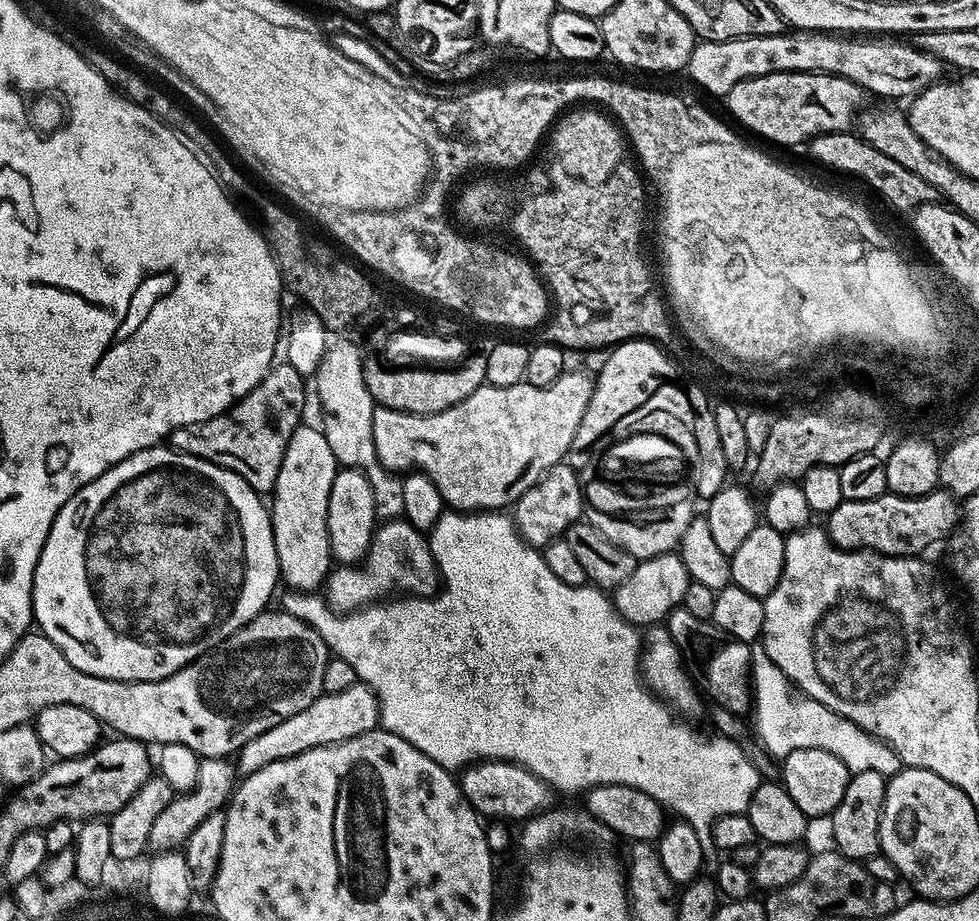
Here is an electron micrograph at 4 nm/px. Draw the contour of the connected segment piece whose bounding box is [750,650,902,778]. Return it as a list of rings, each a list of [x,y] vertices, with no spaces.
[[[762,650],[752,653],[752,706],[750,709],[751,727],[756,727],[756,736],[768,747],[767,755],[772,758],[783,758],[794,750],[827,750],[834,754],[846,766],[849,773],[874,770],[891,778],[900,771],[902,765],[898,754],[892,747],[866,730],[854,726],[850,718],[842,718],[834,710],[822,706],[822,702],[811,700],[809,696],[797,694],[793,685],[770,662]]]

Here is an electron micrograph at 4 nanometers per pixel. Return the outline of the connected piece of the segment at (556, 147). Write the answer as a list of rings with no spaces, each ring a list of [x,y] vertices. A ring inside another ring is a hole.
[[[574,108],[563,113],[550,132],[552,148],[560,165],[559,169],[580,181],[598,185],[613,173],[623,161],[626,142],[619,125],[603,111],[596,108]]]

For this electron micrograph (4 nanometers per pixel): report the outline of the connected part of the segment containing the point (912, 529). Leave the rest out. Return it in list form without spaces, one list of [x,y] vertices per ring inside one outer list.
[[[935,490],[918,497],[885,494],[864,502],[843,500],[834,511],[827,513],[826,531],[838,548],[863,548],[881,556],[916,558],[931,544],[947,541],[960,522],[961,511],[957,497],[947,490]]]

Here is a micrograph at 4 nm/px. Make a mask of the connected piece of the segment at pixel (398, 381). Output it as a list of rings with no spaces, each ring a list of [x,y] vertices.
[[[469,355],[459,366],[388,366],[383,368],[371,358],[364,361],[364,381],[373,401],[381,408],[393,408],[399,412],[412,412],[416,416],[438,414],[458,406],[474,390],[486,383],[486,355]]]

